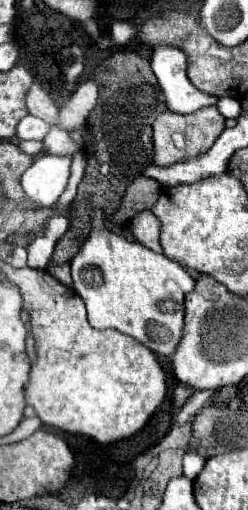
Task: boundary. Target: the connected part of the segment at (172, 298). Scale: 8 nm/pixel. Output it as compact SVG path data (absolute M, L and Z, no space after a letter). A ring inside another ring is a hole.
M102 208L92 210L90 234L70 262L74 290L86 304L88 322L98 330L120 330L140 340L152 352L170 356L182 336L184 296L194 288L194 280L180 264L168 260L164 254L108 230L102 216Z

